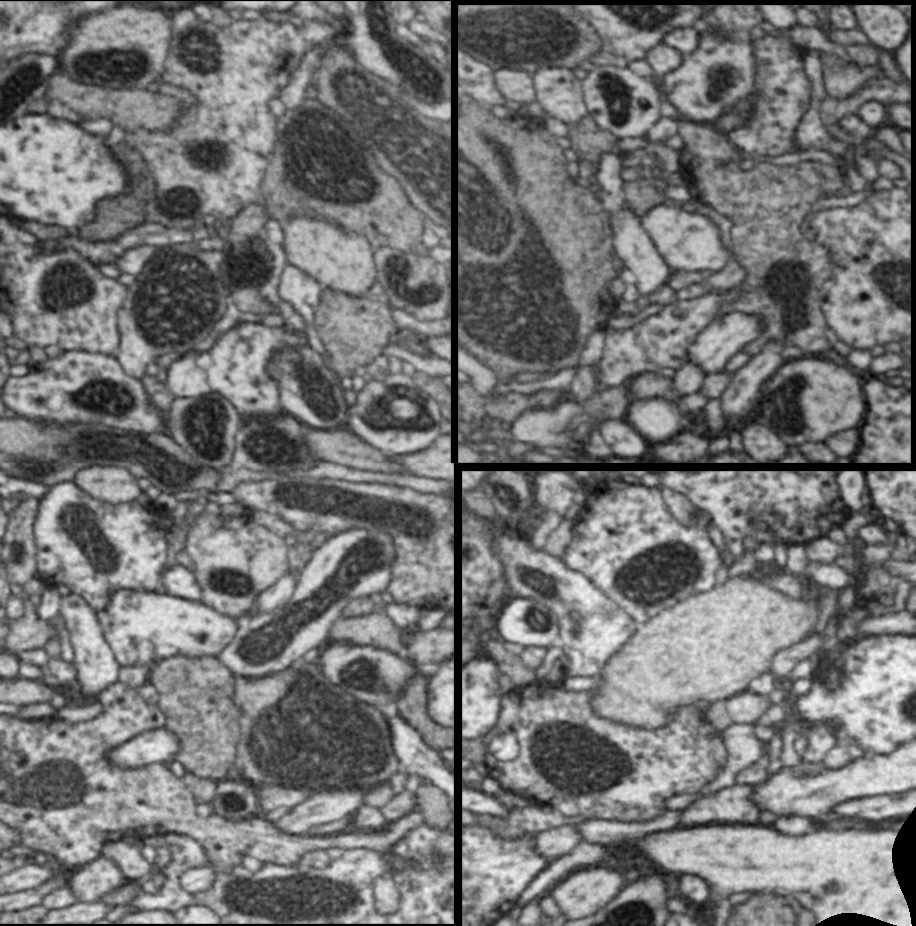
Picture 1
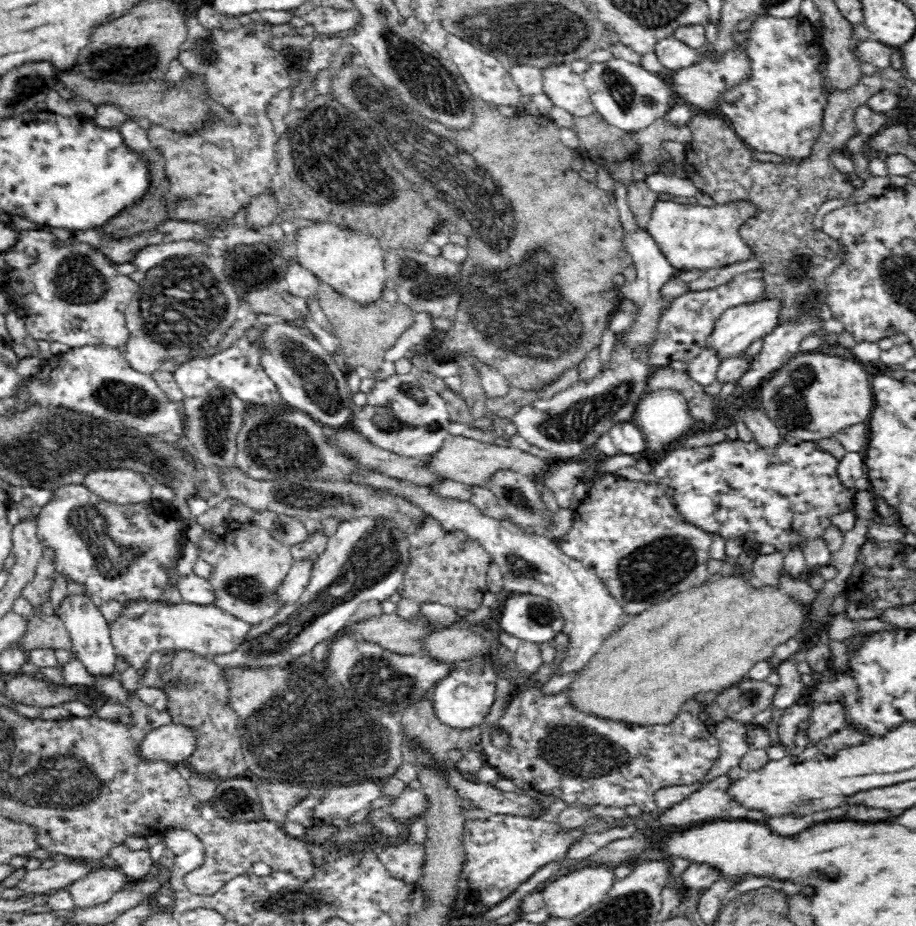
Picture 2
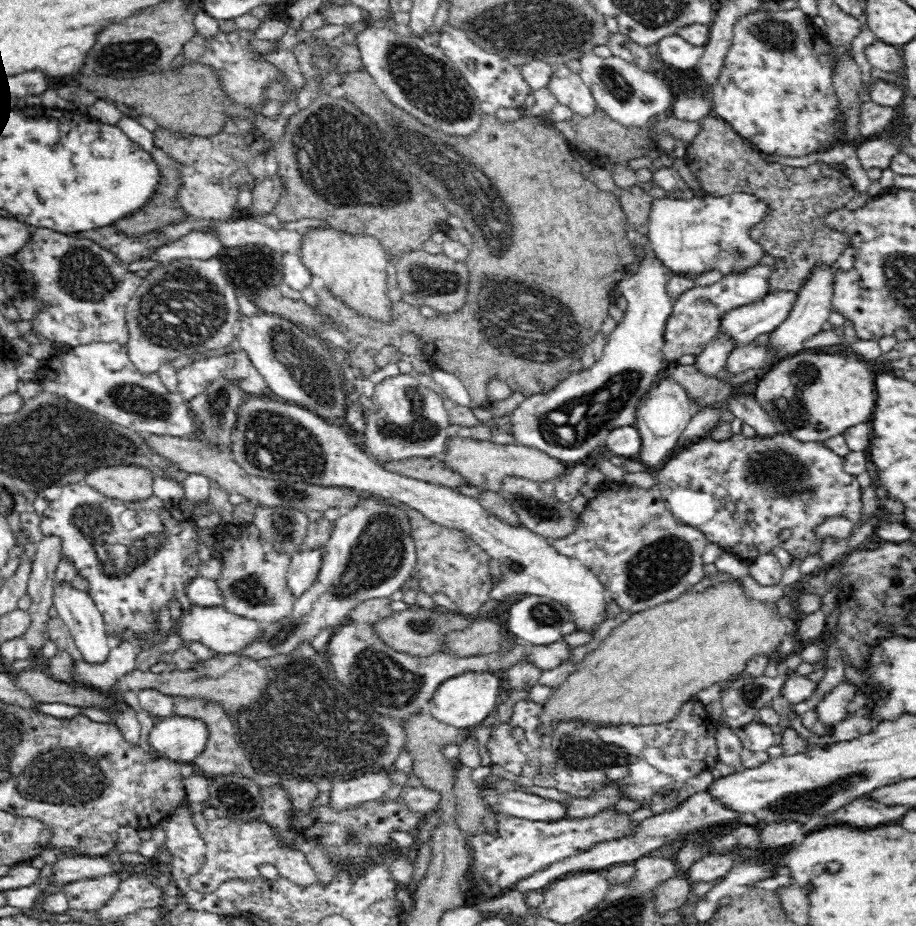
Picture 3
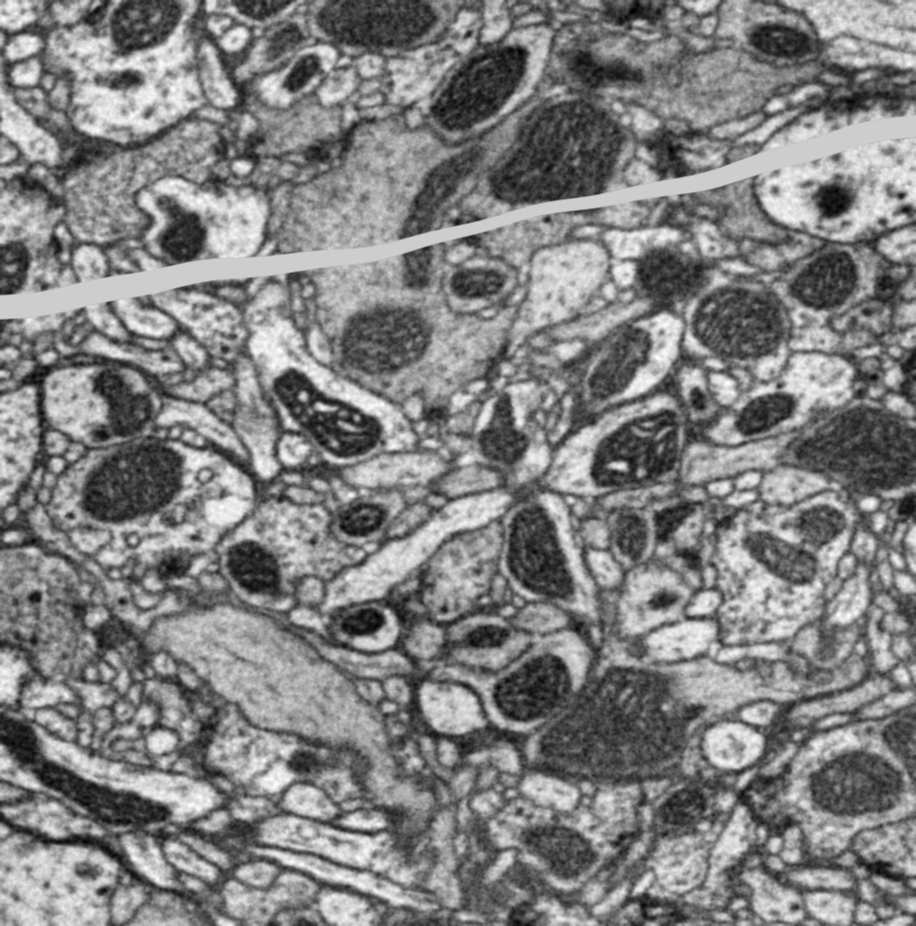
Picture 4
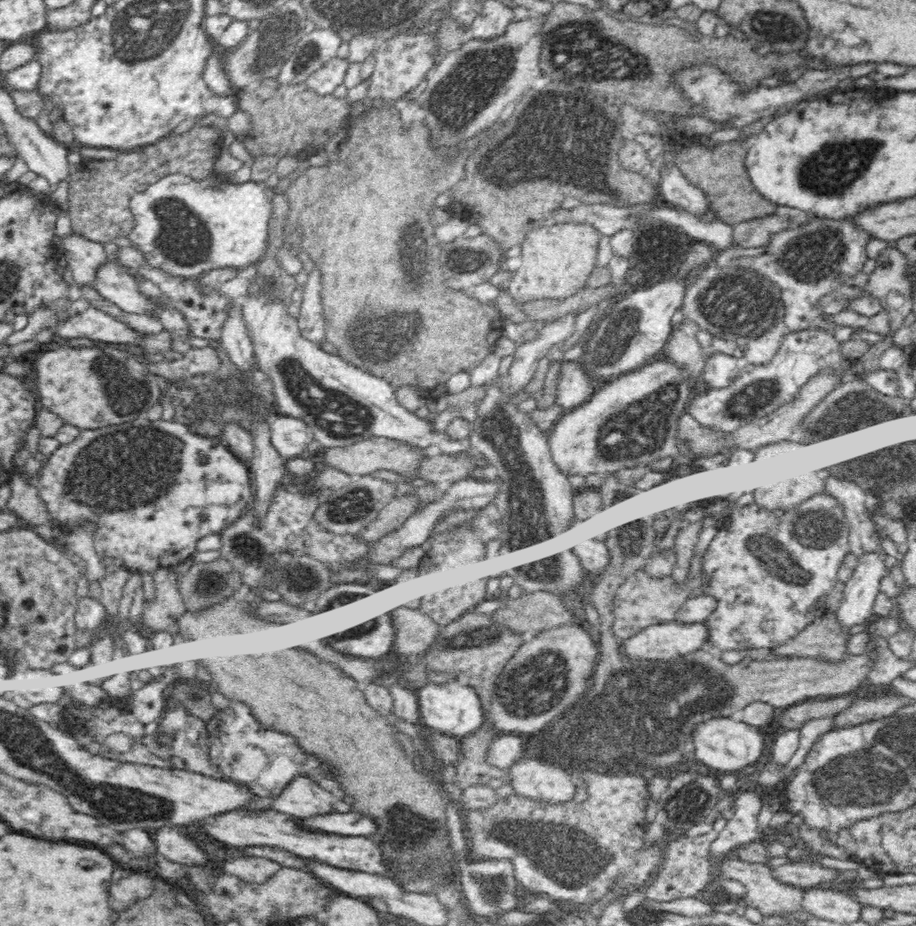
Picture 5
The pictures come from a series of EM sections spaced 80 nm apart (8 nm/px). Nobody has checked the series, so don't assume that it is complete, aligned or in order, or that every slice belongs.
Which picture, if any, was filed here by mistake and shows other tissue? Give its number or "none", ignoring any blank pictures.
none

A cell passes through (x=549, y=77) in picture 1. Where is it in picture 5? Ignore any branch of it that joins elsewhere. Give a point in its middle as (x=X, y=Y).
(x=325, y=81)

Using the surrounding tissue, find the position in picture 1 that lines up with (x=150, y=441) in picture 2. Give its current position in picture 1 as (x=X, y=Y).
(x=143, y=441)

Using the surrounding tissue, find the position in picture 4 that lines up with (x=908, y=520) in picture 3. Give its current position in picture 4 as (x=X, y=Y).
(x=8, y=525)

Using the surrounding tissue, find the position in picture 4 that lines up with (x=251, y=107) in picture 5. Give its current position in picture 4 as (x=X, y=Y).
(x=252, y=109)

